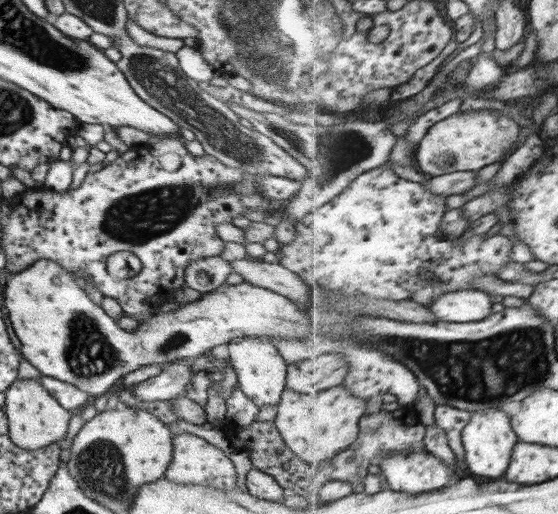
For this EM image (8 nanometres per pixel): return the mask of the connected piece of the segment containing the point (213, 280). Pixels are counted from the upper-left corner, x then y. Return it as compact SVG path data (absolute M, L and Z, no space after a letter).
M219 256L194 259L185 268L183 286L200 295L207 294L225 284L225 277L231 272L233 268L230 263Z

